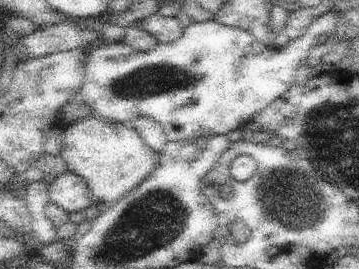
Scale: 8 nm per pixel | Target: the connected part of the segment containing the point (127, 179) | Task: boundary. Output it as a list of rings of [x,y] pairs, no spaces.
[[[92,115],[64,128],[61,157],[68,171],[86,180],[93,196],[92,206],[102,214],[133,188],[139,188],[151,172],[155,172],[160,155],[151,146],[147,146],[130,125]]]

